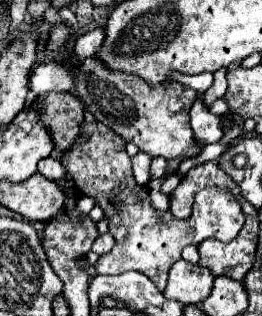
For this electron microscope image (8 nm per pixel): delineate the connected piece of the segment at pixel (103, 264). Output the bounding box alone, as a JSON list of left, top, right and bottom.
[60,122,244,290]

